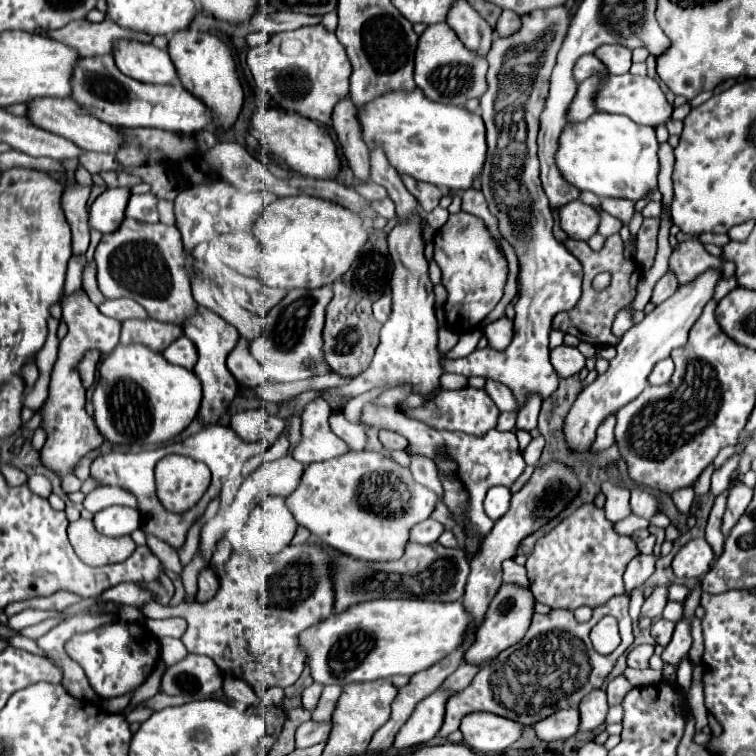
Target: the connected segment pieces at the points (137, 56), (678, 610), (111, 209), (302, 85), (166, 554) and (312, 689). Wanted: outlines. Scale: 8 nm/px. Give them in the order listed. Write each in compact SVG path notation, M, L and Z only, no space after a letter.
M120 40L114 44L114 60L126 76L144 84L174 84L178 80L168 52L152 44Z
M668 602L666 608L664 608L662 618L670 620L670 622L678 622L680 616L682 616L682 604L680 602Z
M106 188L90 206L90 226L102 234L118 230L124 220L124 206L128 204L128 188Z
M324 24L302 26L284 34L272 34L264 46L248 50L246 58L256 84L266 90L276 104L288 112L296 112L304 118L330 124L334 104L348 96L348 78L352 66L348 62L344 46L336 34L326 30Z
M146 534L146 542L148 542L148 548L154 550L154 554L160 558L160 562L164 564L164 568L180 574L182 572L182 566L180 566L180 560L178 560L178 552L166 544L164 540L156 540L152 534Z
M314 682L312 686L308 686L304 692L302 692L302 706L308 708L308 710L314 710L318 700L320 700L320 694L322 694L322 688L318 682Z

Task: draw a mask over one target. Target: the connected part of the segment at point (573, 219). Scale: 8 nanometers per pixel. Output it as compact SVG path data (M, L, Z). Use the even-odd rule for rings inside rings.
M580 200L570 202L560 210L560 228L574 240L588 240L596 232L598 220L598 212Z

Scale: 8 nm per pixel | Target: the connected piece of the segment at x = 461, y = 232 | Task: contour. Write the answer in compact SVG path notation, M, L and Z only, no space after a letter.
M458 212L434 236L434 260L442 270L442 286L448 292L446 298L446 324L454 332L474 330L492 312L504 294L508 280L508 262L496 246L496 240L484 226L484 222L468 212Z

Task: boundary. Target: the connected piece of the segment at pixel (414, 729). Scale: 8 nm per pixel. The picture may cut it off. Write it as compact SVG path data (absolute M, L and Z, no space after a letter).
M436 690L428 698L424 698L416 706L416 710L408 718L408 722L396 734L394 748L396 750L406 750L406 748L412 748L416 744L430 742L438 734L438 730L442 726L444 704L446 704L448 696L450 696L448 692Z

